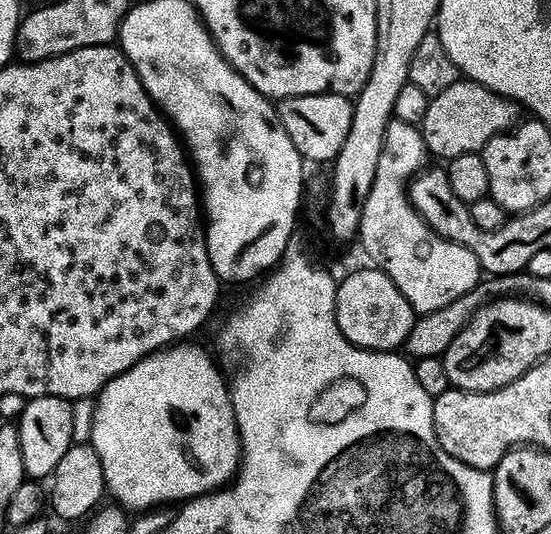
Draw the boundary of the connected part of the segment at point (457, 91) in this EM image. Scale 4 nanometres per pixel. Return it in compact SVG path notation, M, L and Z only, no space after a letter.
M461 78L454 86L442 90L442 94L431 97L426 106L425 116L419 122L420 133L429 153L441 156L444 162L458 158L458 154L483 153L486 142L503 132L510 132L521 123L521 105L508 96L503 96L482 86L478 82Z

